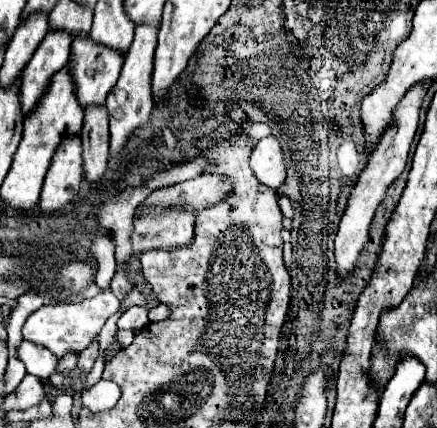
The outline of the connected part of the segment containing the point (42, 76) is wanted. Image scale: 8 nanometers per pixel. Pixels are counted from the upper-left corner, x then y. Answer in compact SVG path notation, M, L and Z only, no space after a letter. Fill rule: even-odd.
M52 31L42 39L34 57L28 61L20 85L20 109L24 117L36 109L38 101L48 91L50 79L68 63L70 43L72 37L68 33Z

